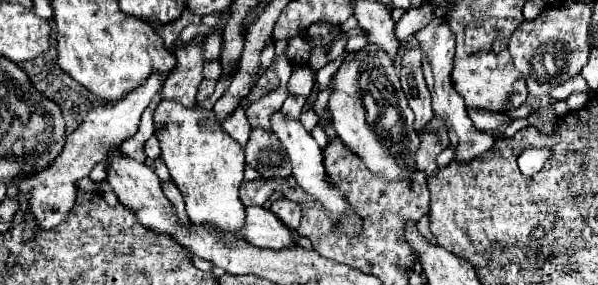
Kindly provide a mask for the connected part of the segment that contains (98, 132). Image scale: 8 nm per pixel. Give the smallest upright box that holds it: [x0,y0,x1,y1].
[19,71,165,229]

